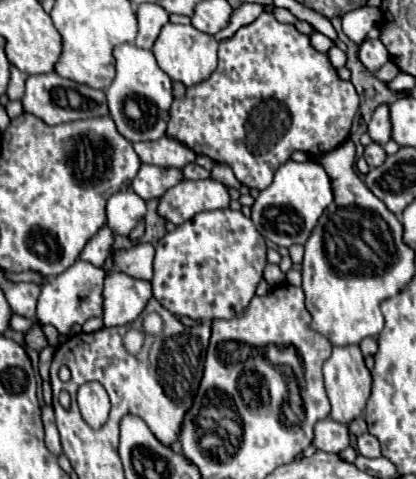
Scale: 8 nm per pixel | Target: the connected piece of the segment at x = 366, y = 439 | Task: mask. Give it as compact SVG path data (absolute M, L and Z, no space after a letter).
M362 434L358 438L358 452L366 458L378 458L380 456L380 444L372 434Z

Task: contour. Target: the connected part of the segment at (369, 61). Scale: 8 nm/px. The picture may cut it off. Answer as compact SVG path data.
M366 38L360 44L360 60L368 70L376 72L378 68L382 68L390 60L390 54L380 40L368 40Z

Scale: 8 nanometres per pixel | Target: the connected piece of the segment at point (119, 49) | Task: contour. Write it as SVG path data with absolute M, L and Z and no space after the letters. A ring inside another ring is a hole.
M120 44L114 48L116 58L116 78L106 90L108 110L118 128L118 132L130 140L158 140L166 132L172 96L172 80L170 76L158 66L152 50L136 48L134 44Z

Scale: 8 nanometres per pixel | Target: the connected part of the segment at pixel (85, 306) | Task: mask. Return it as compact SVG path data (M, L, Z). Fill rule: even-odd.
M76 260L66 272L50 278L38 296L36 320L40 324L52 324L60 334L68 334L72 324L84 324L92 316L102 316L102 286L104 286L104 268L96 268L90 262Z

